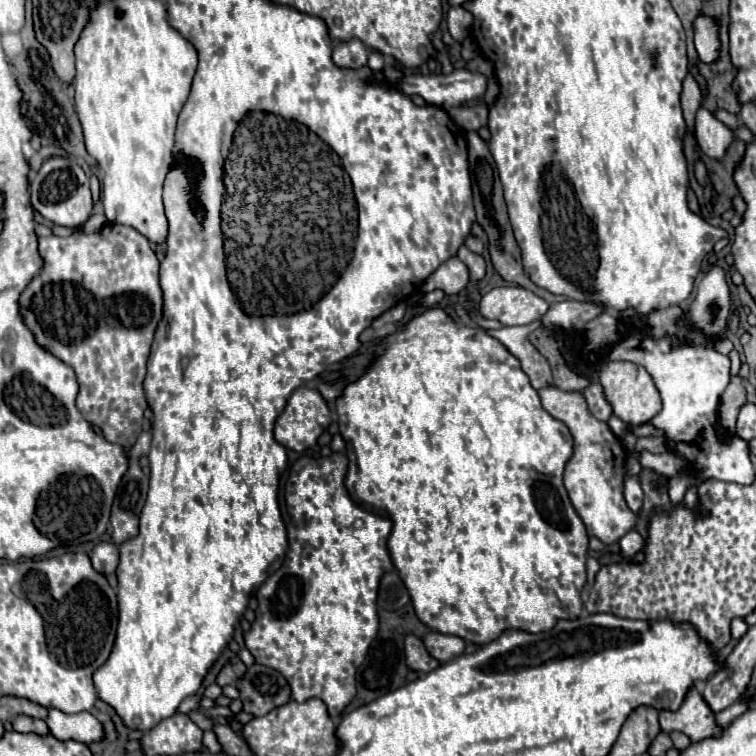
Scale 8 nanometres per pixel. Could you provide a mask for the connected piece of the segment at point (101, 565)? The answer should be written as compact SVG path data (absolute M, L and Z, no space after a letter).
M111 541L97 543L95 549L91 551L91 563L103 575L115 573L117 565L119 565L119 547L115 543L111 543Z

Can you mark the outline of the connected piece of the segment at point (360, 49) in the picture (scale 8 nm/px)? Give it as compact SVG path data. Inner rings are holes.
M359 39L337 41L333 45L333 61L345 69L363 67L367 63L367 55L369 55L369 49Z

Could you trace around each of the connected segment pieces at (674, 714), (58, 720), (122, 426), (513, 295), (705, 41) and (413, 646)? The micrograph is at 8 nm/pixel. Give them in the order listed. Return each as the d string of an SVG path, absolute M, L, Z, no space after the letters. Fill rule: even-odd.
M691 687L677 711L663 709L659 711L659 725L663 731L681 731L685 733L691 743L709 739L709 737L719 737L723 733L723 727L717 725L715 713L703 699L703 695Z
M51 707L47 709L47 727L61 741L75 739L85 745L91 745L91 743L99 743L105 739L101 721L89 711L65 715Z
M105 223L101 229L89 235L77 231L71 237L39 237L39 253L45 265L23 291L19 305L23 321L33 331L37 343L77 373L77 409L93 427L101 429L109 443L117 443L129 453L141 433L143 413L147 409L143 393L145 365L157 323L161 321L163 295L159 287L159 261L147 237L137 229L119 223Z
M495 287L479 301L479 313L503 325L529 325L545 315L549 303L523 287Z
M699 17L695 21L695 47L701 57L701 61L711 63L719 55L719 37L717 37L717 25L711 17Z
M415 635L405 637L405 657L407 657L407 665L419 673L433 671L433 667L439 667L439 661L427 653L423 641Z

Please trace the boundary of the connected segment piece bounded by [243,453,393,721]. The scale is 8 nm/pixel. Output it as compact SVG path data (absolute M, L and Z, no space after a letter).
M331 453L323 459L301 457L285 483L285 501L291 513L287 525L289 551L283 565L271 573L257 589L257 609L251 629L243 633L245 647L255 657L255 663L277 669L291 687L291 699L305 701L311 697L327 705L331 719L339 719L343 709L355 697L355 673L365 661L367 649L377 635L377 589L381 575L393 569L387 539L391 521L357 507L345 485L347 455Z

